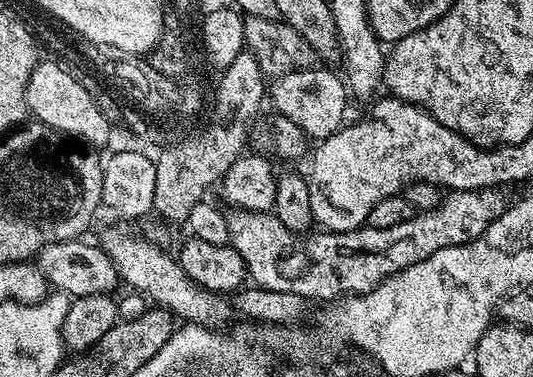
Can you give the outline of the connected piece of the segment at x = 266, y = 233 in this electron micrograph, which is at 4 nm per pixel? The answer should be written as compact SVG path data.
M497 188L448 191L432 212L412 215L401 226L364 226L351 232L319 230L316 236L307 234L302 238L281 226L274 211L231 210L226 218L230 245L241 254L254 287L301 295L307 302L335 302L345 296L372 292L385 278L437 254L437 250L472 244L509 207L503 194Z

